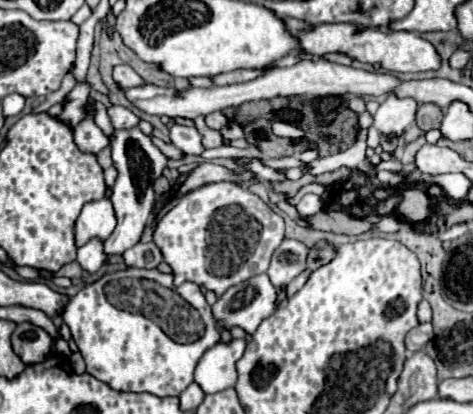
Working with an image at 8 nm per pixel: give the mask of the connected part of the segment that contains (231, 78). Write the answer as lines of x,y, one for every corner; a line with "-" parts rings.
234,70
234,72
228,72
228,74
220,74
214,78
214,84
216,86
222,86
222,84
238,84
238,82
248,82
248,80
254,80
258,76
266,74
264,70

